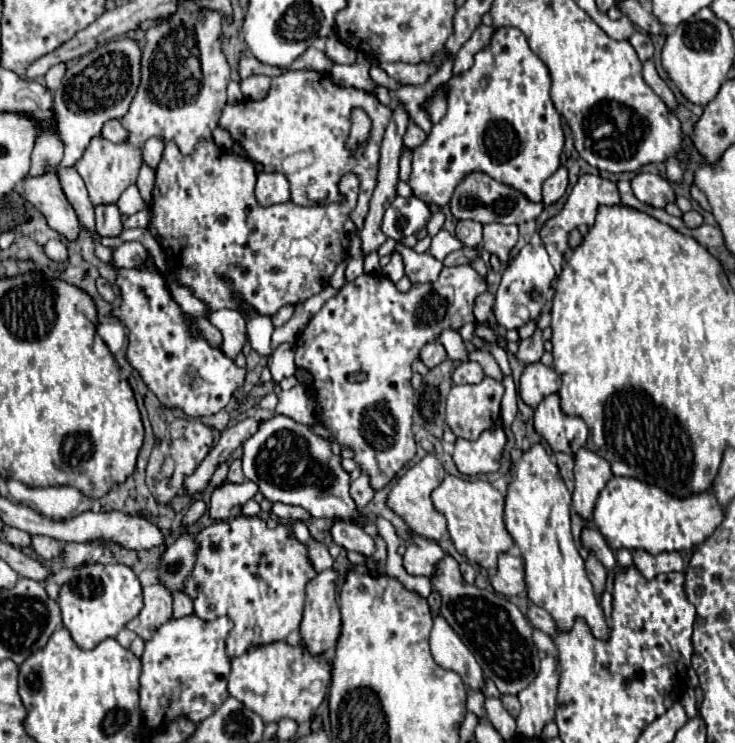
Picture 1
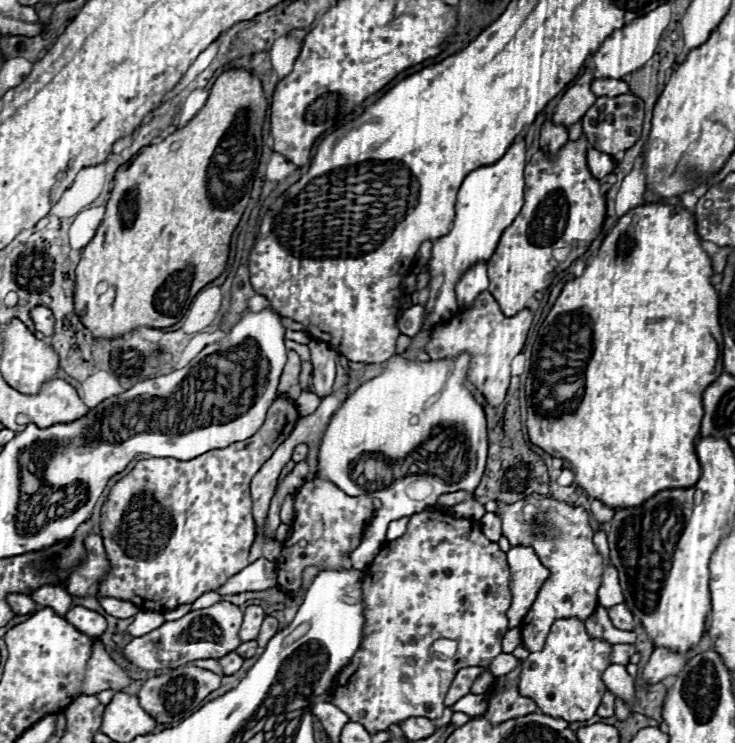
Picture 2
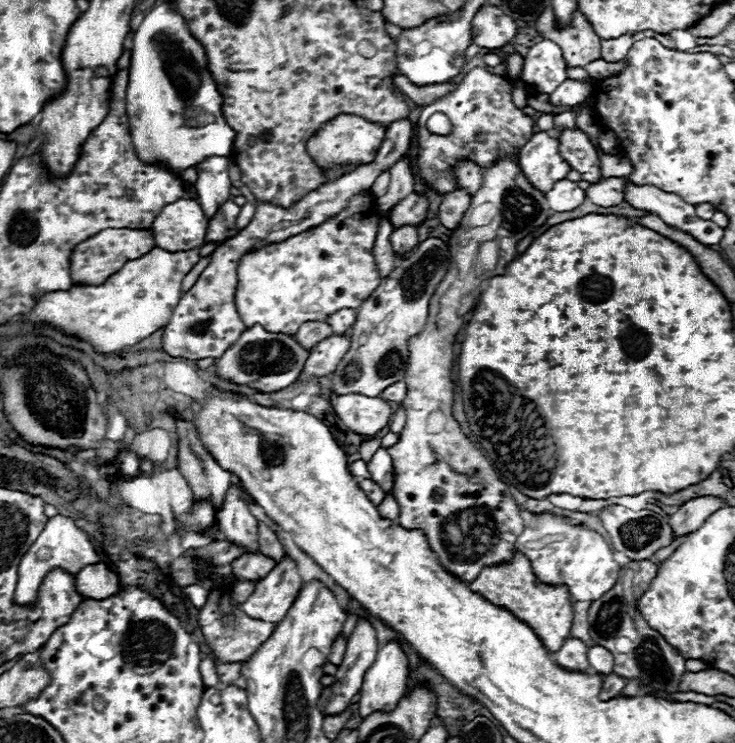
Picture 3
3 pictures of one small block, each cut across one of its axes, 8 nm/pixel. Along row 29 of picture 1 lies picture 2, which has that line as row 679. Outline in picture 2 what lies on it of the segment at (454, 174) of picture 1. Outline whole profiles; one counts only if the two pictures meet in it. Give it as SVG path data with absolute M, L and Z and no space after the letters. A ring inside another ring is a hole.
M522 664L516 670L512 670L510 674L496 678L496 688L488 700L488 712L482 718L490 720L492 724L498 724L498 722L526 716L526 714L532 714L534 710L538 710L530 698L520 696L516 690L520 672L522 672Z

